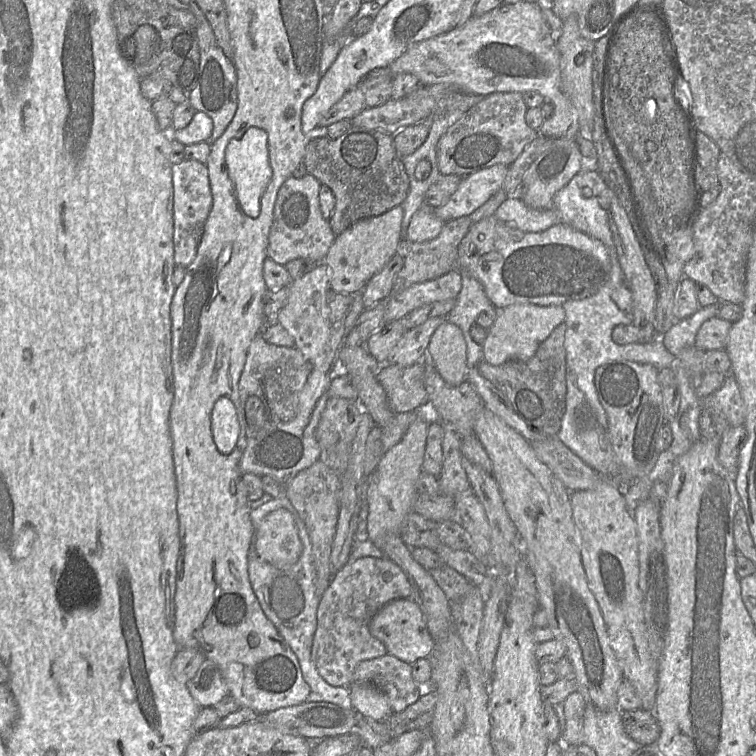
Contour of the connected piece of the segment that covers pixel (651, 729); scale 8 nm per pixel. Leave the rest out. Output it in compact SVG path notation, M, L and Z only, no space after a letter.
M642 708L621 713L625 733L642 746L653 745L660 735L660 726L655 713Z

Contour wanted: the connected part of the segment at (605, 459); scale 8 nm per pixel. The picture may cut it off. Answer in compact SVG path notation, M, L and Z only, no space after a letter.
M610 278L594 295L580 300L566 301L565 310L565 350L566 350L566 410L557 436L587 465L607 476L618 475L621 464L613 450L608 430L606 412L600 402L595 384L596 369L614 361L632 361L650 364L658 370L668 367L675 355L664 345L661 337L650 342L626 345L617 344L612 338L613 329L618 324L633 323L632 310L624 311L611 297Z

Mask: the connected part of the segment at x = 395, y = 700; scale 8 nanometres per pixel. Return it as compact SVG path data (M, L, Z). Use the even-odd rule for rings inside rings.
M388 653L356 666L352 685L359 683L379 689L386 696L393 713L403 711L423 694L423 687L412 678L411 665Z

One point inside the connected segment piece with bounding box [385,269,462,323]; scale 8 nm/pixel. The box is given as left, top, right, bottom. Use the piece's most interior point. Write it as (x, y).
(448, 286)

